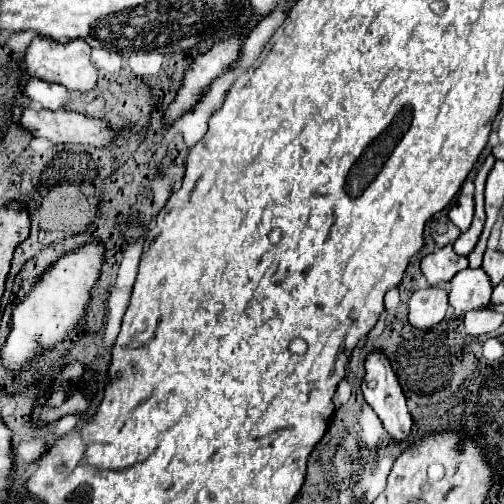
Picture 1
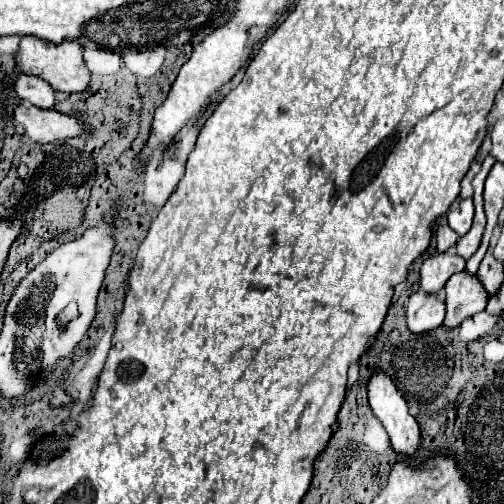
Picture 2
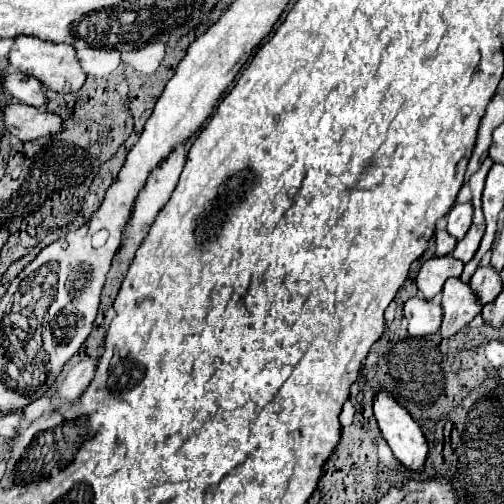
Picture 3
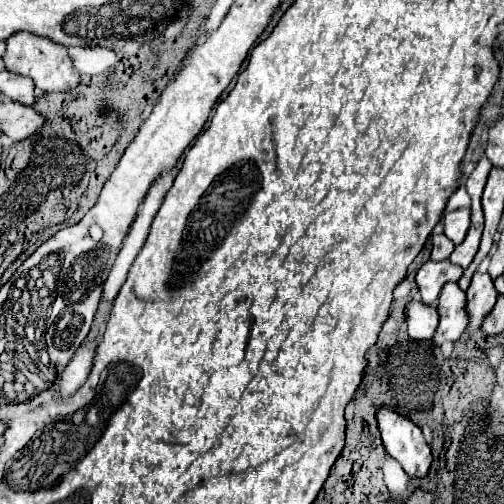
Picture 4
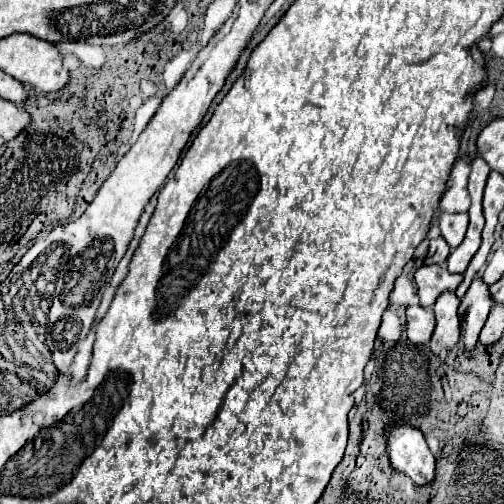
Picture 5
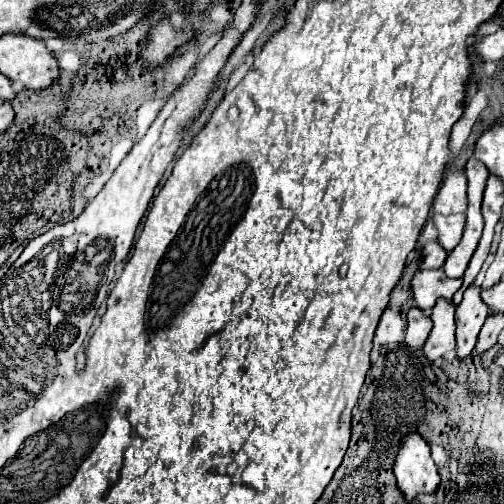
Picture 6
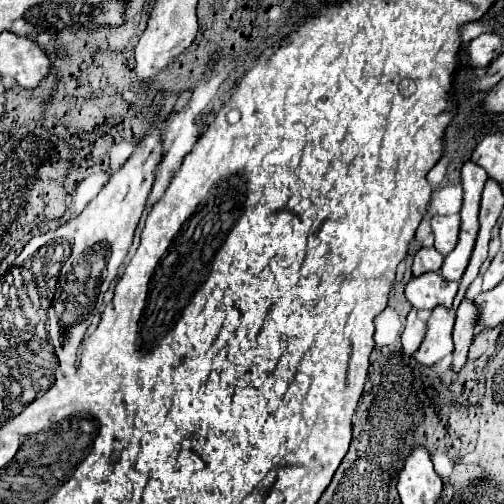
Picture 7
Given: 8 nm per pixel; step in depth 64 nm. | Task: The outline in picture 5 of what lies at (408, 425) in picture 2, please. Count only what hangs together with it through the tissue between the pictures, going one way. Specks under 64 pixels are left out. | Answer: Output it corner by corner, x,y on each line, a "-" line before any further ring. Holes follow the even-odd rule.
412,426
388,430
390,462
396,472
406,474
416,486
432,484
436,478
436,458
432,456
422,432

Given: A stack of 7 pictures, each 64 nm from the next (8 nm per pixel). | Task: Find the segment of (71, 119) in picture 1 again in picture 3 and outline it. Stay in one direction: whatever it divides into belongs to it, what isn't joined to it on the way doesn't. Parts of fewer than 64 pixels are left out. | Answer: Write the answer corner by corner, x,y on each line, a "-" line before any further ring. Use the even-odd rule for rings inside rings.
20,102
4,106
4,126
18,140
34,140
46,134
56,134
62,128
62,120
42,108
32,108

